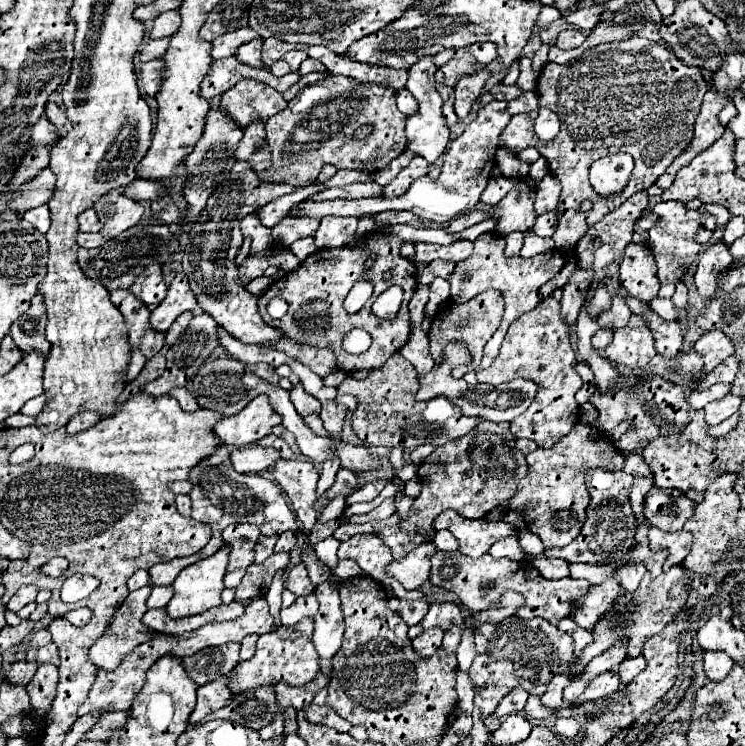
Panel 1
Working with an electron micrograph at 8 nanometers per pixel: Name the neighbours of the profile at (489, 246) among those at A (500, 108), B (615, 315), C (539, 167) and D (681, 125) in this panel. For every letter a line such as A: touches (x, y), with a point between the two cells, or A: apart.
A: apart
B: apart
C: apart
D: touches (560, 251)

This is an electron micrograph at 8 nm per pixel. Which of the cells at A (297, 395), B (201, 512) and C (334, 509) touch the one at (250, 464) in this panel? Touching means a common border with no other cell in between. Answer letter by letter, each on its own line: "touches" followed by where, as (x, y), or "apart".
A: apart
B: touches (235, 469)
C: apart

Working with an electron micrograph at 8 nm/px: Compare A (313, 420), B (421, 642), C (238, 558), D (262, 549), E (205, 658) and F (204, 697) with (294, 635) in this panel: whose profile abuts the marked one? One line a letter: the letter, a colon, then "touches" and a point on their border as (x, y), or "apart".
A: apart
B: apart
C: apart
D: apart
E: touches (233, 669)
F: touches (227, 685)

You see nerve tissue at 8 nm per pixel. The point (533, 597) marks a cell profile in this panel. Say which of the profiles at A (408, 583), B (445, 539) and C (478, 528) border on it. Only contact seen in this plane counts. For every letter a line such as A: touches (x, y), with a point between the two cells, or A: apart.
A: touches (430, 563)
B: touches (448, 550)
C: touches (470, 556)

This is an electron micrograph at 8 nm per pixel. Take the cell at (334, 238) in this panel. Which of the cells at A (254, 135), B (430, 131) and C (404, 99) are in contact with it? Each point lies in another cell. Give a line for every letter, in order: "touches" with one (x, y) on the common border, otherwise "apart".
A: apart
B: apart
C: apart

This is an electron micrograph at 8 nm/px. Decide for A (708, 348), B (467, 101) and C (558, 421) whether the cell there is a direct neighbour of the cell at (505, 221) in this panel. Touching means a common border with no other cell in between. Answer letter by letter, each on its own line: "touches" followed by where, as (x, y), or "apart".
A: apart
B: apart
C: apart

